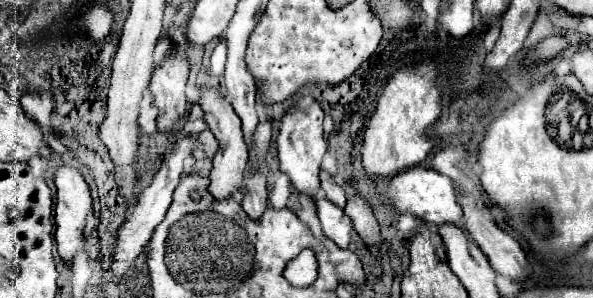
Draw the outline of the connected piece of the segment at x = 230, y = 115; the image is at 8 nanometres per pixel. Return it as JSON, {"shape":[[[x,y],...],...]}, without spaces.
{"shape":[[[201,86],[199,88],[199,98],[195,102],[203,108],[203,120],[205,120],[207,128],[215,134],[215,138],[221,144],[219,152],[213,158],[213,168],[209,172],[209,186],[207,186],[207,190],[211,192],[211,196],[215,196],[215,200],[225,200],[225,198],[233,196],[241,188],[241,182],[243,182],[243,176],[245,176],[247,144],[245,144],[245,138],[243,138],[241,120],[235,114],[233,106],[225,100],[221,90],[215,88],[215,86]]]}

